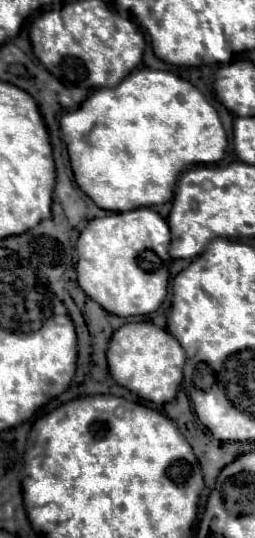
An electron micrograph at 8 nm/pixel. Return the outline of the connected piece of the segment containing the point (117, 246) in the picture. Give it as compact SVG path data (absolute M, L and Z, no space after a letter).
M141 207L137 210L129 210L129 212L117 212L103 218L95 218L79 234L79 240L77 240L79 286L91 300L101 304L111 314L145 316L145 314L155 312L167 296L169 266L171 266L171 256L167 252L169 226L167 226L167 218L163 218L155 207Z

